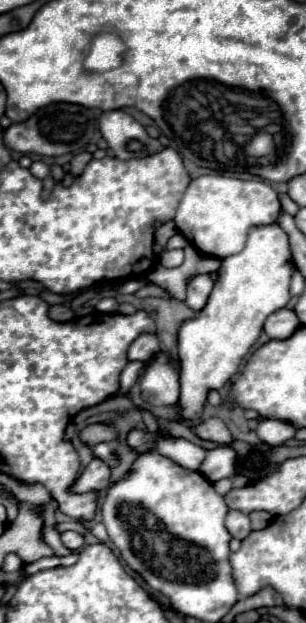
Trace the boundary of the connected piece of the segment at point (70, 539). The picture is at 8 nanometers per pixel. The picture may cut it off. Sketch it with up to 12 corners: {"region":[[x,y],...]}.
{"region":[[64,531],[62,543],[70,551],[84,545],[84,537],[76,531]]}

